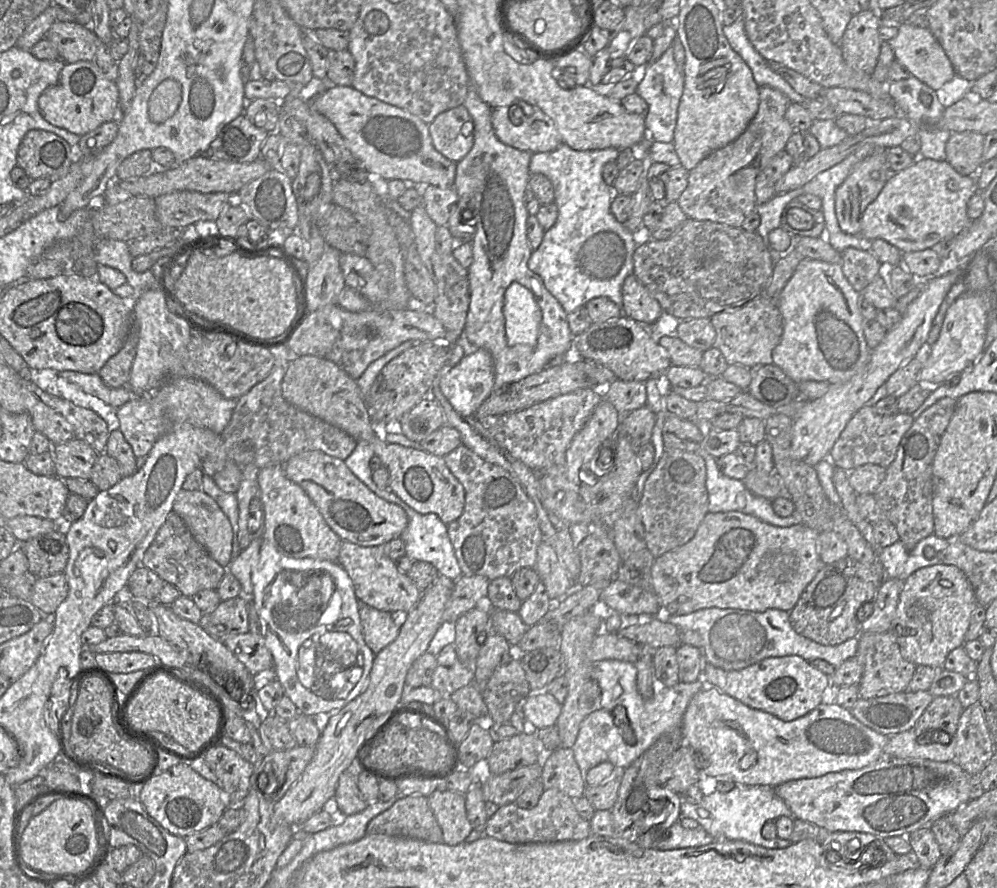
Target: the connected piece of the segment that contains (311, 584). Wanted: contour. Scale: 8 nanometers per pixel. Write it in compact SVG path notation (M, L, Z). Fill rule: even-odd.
M262 538L259 558L252 571L253 594L247 597L253 602L262 626L262 636L273 658L276 678L282 684L285 695L295 704L300 714L319 718L339 712L363 692L368 685L375 654L365 643L359 616L360 602L346 571L337 563L312 558L292 558L281 554L269 540ZM326 631L343 631L357 643L363 656L363 666L343 667L343 664L317 659L317 646L312 637Z

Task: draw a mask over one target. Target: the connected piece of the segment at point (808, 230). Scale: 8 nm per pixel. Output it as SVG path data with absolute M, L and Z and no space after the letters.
M794 200L784 208L780 228L792 236L824 238L824 215Z

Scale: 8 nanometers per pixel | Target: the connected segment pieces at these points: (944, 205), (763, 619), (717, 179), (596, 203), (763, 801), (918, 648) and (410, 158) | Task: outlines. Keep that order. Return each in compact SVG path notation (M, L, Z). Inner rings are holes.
M916 158L909 167L892 173L885 186L865 209L860 234L868 244L882 239L902 253L931 249L941 240L955 237L970 222L967 204L978 190L976 175L959 174L946 160Z
M708 608L681 616L657 614L655 618L667 621L679 630L692 630L700 634L703 645L704 663L709 663L725 671L737 671L770 657L796 655L804 660L822 659L839 667L845 660L856 656L858 638L850 638L835 646L825 646L807 639L795 632L789 612L768 609L753 612L738 609Z
M759 88L759 107L747 129L733 142L705 157L688 173L688 184L677 200L688 219L711 221L742 228L745 218L755 209L755 185L759 173L779 152L795 129L785 119L790 100L779 90Z
M560 144L552 151L531 155L530 174L545 175L554 187L554 203L558 208L558 218L555 224L545 231L539 247L532 251L528 268L540 276L546 289L558 300L567 314L598 297L606 297L622 309L622 285L625 278L633 274L633 255L638 245L636 235L624 224L619 223L611 213L610 205L614 191L602 177L603 166L607 162L616 161L618 153L619 150L616 148L578 151L566 144Z
M736 785L731 791L718 791L704 795L700 803L693 805L682 801L680 805L681 818L692 818L703 827L714 839L741 840L769 849L783 849L792 842L787 839L765 839L762 828L767 822L775 822L779 817L792 817L792 812L785 802L776 795L771 786Z
M954 565L921 568L903 582L891 633L901 655L916 666L941 669L948 654L965 643L965 634L978 603L965 574Z
M331 86L308 103L334 124L348 149L370 175L386 181L399 179L417 187L454 187L456 163L435 149L429 124L417 116L364 95L352 86Z

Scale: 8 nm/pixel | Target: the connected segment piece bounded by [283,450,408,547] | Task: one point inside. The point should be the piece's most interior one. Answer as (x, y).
(355, 514)

